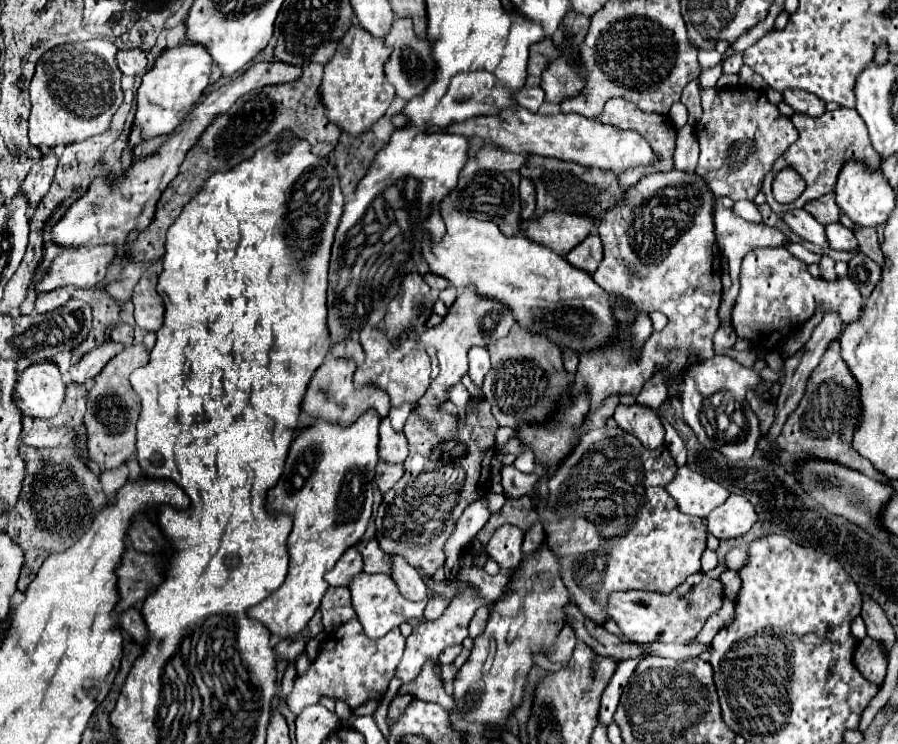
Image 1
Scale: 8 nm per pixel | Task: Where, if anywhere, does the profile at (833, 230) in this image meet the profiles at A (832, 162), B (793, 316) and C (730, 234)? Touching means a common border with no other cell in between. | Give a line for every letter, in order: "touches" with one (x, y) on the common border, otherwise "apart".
A: apart
B: apart
C: apart

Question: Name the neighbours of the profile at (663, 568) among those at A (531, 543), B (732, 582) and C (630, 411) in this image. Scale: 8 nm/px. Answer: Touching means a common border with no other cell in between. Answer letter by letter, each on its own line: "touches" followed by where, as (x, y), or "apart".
A: touches (543, 530)
B: apart
C: touches (639, 439)

